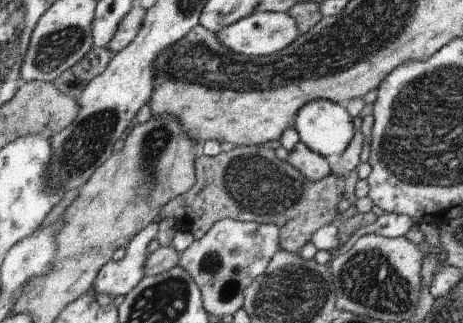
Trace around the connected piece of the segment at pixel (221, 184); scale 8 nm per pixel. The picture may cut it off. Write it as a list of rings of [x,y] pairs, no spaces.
[[[239,145],[229,152],[222,152],[214,157],[209,155],[199,157],[196,177],[195,186],[177,200],[173,200],[173,204],[169,204],[165,212],[161,212],[163,216],[175,216],[179,228],[191,231],[195,240],[213,228],[215,223],[226,218],[254,223],[273,223],[281,229],[281,248],[294,253],[303,248],[317,230],[325,228],[337,218],[337,202],[341,200],[341,195],[349,192],[353,181],[352,176],[348,183],[347,180],[343,180],[338,184],[338,176],[333,173],[324,179],[314,181],[287,160],[277,158],[274,149],[261,148],[259,145]]]

